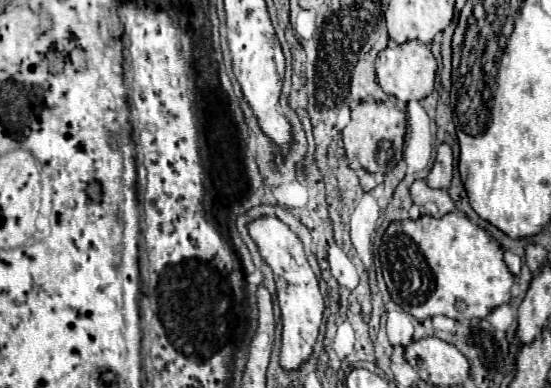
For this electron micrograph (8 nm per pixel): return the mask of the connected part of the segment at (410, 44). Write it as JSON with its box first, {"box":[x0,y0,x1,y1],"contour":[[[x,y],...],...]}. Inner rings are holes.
{"box":[376,39,436,101],"contour":[[[410,39],[402,45],[390,43],[386,49],[382,49],[376,57],[376,77],[384,93],[394,95],[400,101],[412,101],[412,99],[424,99],[434,89],[434,77],[436,77],[436,57],[430,51],[430,45],[418,43],[418,39]]]}

